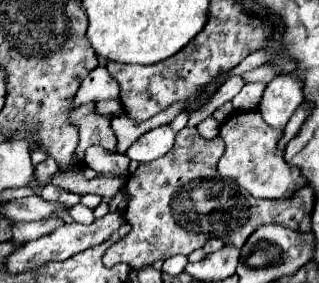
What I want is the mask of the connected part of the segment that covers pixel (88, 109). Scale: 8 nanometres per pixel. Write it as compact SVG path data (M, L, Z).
M86 103L72 111L70 115L74 127L78 129L80 141L76 147L76 159L84 159L84 151L90 145L102 145L106 151L116 153L116 135L110 127L110 119L102 117L94 111L92 103Z

